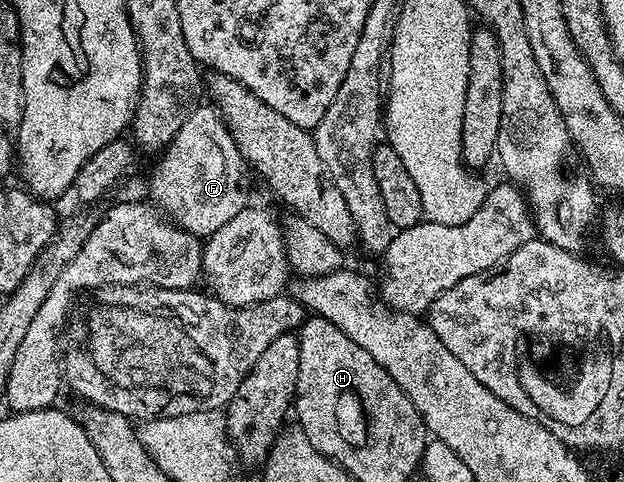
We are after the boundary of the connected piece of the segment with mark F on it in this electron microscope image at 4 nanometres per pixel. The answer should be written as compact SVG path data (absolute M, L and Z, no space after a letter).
M210 103L199 104L184 119L184 127L170 144L174 146L174 157L170 157L162 181L174 189L166 201L174 206L173 216L183 228L199 239L205 238L217 233L228 219L240 215L251 204L250 181L246 178L248 162L238 150L221 109Z

